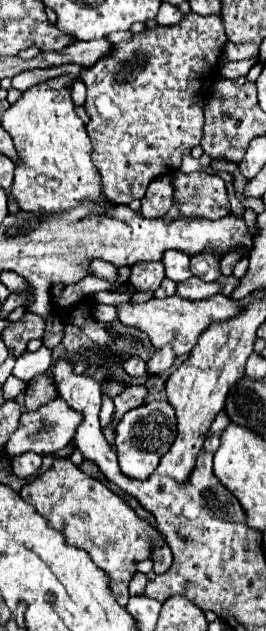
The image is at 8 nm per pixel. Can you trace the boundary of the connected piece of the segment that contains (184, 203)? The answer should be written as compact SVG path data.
M207 171L195 173L175 173L173 177L175 203L183 215L195 213L205 219L221 219L231 215L227 185L219 175L209 175Z

